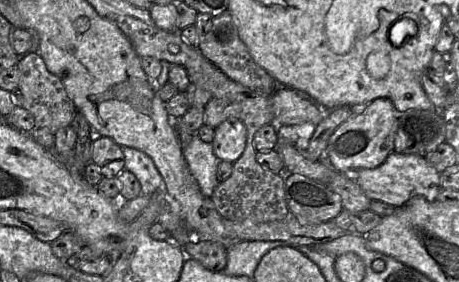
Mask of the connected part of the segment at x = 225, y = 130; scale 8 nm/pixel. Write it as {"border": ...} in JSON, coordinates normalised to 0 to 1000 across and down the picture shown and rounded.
{"border":[[[499,418],[468,454],[462,507],[466,546],[479,564],[514,574],[529,546],[538,500],[538,454],[521,418]]]}

